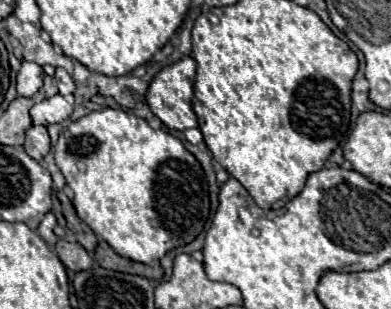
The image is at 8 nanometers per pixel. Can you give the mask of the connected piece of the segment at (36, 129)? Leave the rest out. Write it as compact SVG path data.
M30 126L26 130L26 140L24 140L24 150L30 158L42 160L50 152L50 136L44 126Z

